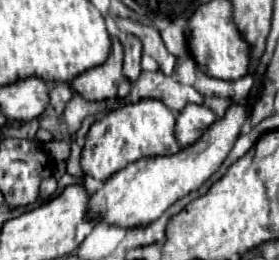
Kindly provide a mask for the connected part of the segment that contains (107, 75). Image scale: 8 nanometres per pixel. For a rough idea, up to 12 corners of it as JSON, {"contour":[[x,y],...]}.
{"contour":[[113,37],[107,61],[71,87],[89,101],[111,99],[123,81],[123,45]]}

